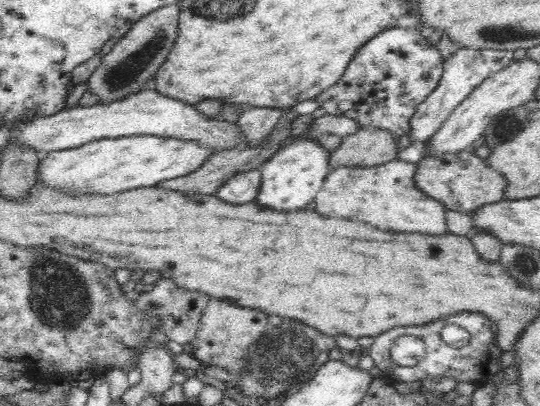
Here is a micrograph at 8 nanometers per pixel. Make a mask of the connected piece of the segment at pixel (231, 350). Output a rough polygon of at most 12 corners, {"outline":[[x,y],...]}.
{"outline":[[210,298],[193,355],[236,380],[267,314]]}

